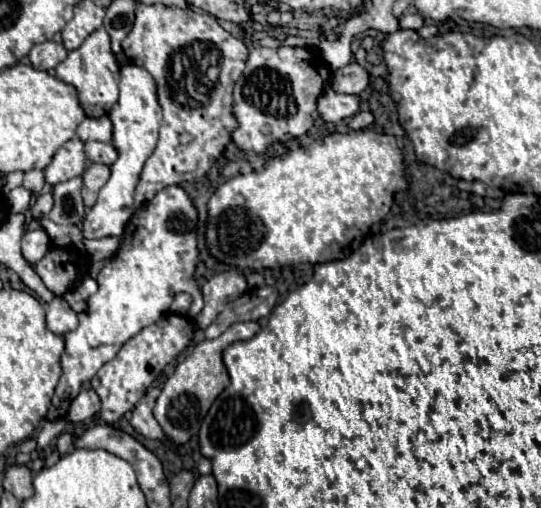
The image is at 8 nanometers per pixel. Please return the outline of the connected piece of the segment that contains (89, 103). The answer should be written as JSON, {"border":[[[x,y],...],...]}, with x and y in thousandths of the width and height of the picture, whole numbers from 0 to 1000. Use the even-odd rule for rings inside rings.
{"border":[[[194,55],[176,59],[142,98],[131,98],[124,118],[105,126],[105,154],[113,154],[124,165],[135,165],[146,181],[150,209],[161,228],[179,232],[205,217],[205,209],[216,201],[220,189],[220,130],[216,114],[205,98],[205,79]]]}

